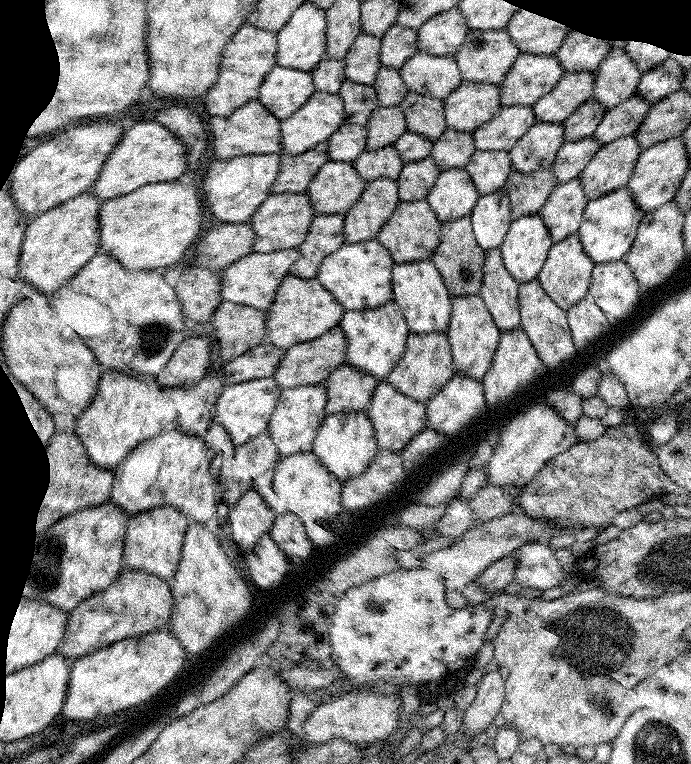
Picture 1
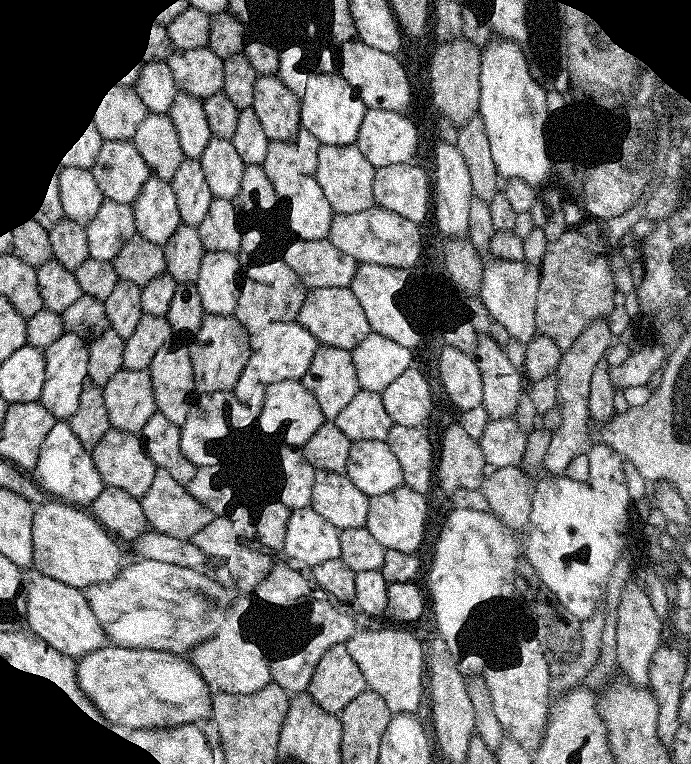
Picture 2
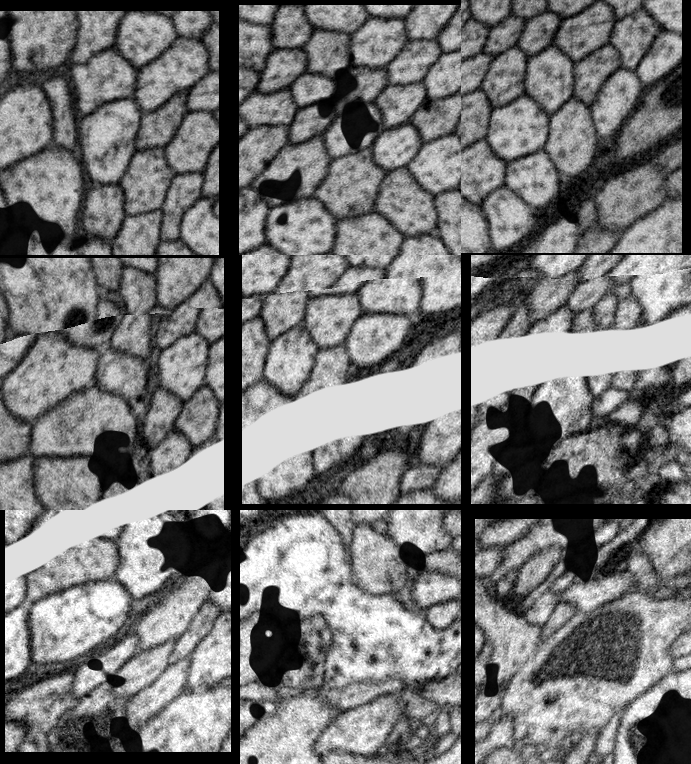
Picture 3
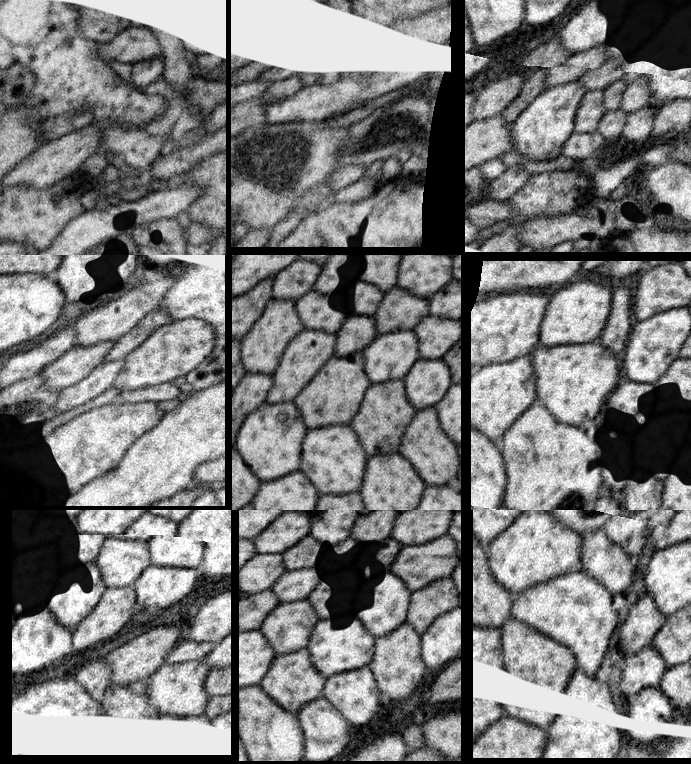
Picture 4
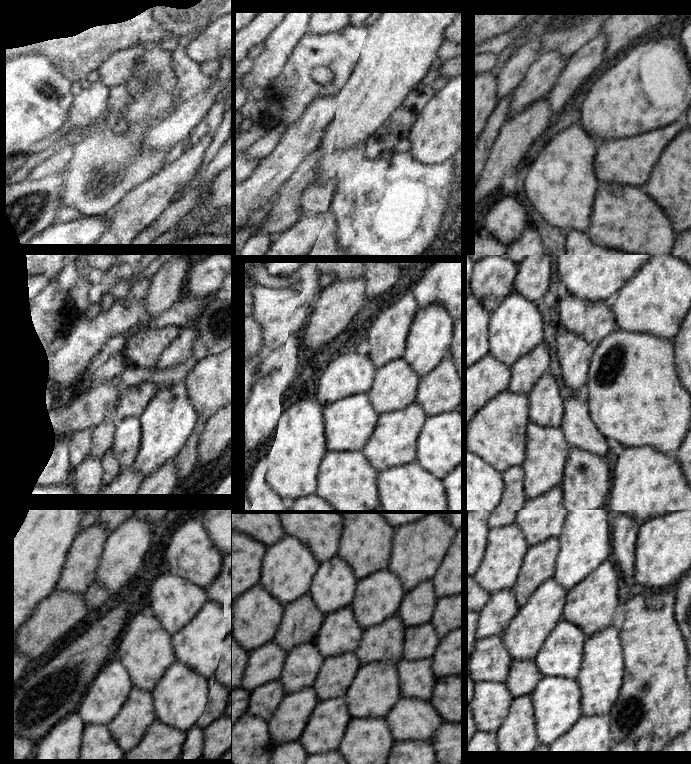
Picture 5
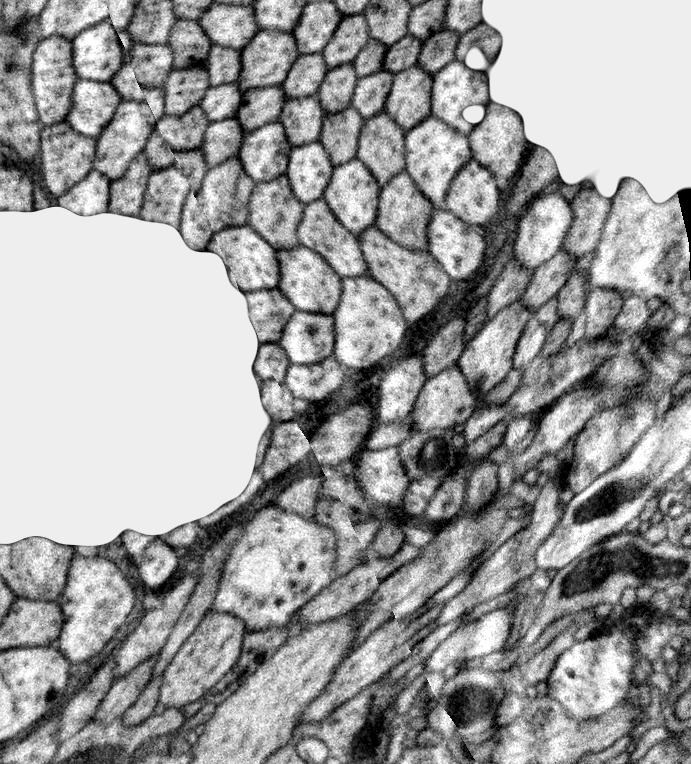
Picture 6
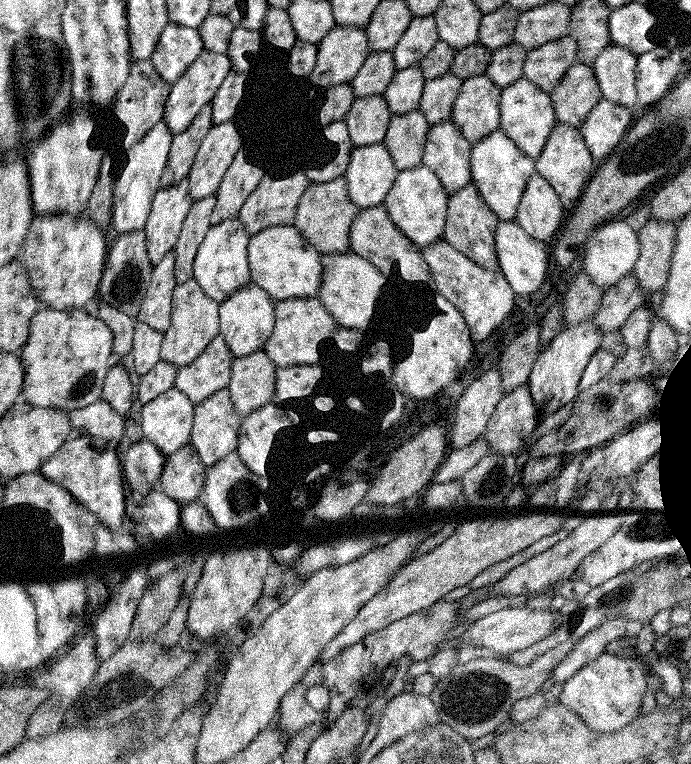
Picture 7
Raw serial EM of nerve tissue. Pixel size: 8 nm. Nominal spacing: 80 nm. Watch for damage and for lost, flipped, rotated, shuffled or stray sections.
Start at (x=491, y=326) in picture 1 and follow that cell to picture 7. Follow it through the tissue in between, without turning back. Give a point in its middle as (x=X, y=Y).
(x=360, y=298)

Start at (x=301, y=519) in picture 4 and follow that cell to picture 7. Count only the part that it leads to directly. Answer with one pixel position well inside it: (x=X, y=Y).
(x=422, y=34)

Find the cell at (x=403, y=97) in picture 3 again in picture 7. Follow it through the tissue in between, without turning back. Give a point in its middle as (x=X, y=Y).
(x=367, y=120)

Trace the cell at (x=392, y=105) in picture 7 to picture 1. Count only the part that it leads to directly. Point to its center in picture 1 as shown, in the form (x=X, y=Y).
(x=538, y=149)

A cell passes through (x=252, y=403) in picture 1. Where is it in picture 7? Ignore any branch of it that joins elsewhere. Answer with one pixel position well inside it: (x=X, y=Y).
(x=167, y=420)

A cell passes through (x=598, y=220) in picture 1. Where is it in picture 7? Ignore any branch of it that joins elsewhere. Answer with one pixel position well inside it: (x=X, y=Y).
(x=499, y=169)

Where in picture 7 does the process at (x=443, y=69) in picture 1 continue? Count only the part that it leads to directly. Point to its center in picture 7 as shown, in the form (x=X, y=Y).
(x=311, y=21)

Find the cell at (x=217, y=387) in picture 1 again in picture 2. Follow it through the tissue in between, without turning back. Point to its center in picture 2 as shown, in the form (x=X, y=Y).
(x=285, y=583)

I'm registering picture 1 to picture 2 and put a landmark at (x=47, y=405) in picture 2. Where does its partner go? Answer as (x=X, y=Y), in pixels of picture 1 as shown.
(x=275, y=134)

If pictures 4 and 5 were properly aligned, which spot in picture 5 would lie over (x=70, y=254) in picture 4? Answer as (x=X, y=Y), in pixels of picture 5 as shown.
(x=272, y=38)

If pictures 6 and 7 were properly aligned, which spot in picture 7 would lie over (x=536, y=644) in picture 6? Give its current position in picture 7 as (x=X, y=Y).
(x=555, y=651)

